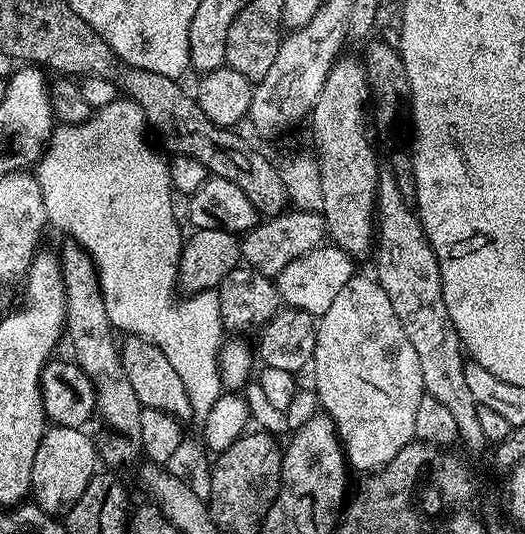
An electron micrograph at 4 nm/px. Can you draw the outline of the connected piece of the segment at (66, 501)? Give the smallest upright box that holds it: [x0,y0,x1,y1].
[30,425,97,516]

